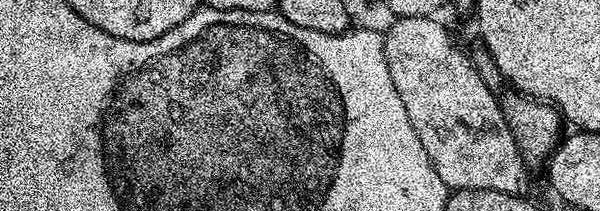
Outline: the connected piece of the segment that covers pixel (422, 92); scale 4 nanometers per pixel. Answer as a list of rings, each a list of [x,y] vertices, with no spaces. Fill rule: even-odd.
[[[435,17],[396,18],[393,26],[384,34],[384,44],[388,51],[390,78],[394,80],[402,104],[410,116],[410,124],[426,148],[426,156],[434,164],[438,176],[452,190],[493,190],[507,194],[527,195],[529,163],[524,161],[518,144],[504,119],[504,108],[499,97],[492,95],[484,78],[472,67],[472,62],[456,47],[448,30]]]

